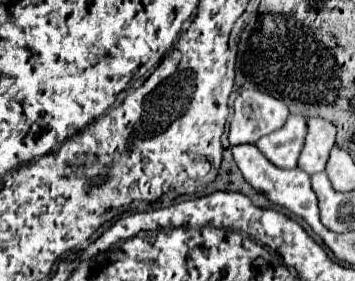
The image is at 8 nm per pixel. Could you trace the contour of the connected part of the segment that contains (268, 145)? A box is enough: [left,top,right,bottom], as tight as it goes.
[256,114,306,170]

